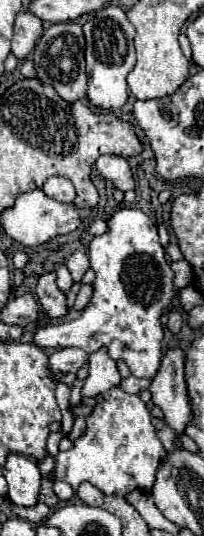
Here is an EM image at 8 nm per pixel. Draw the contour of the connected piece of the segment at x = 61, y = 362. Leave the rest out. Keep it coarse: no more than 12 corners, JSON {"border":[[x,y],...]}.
{"border":[[61,348],[49,356],[49,370],[77,372],[89,354]]}

